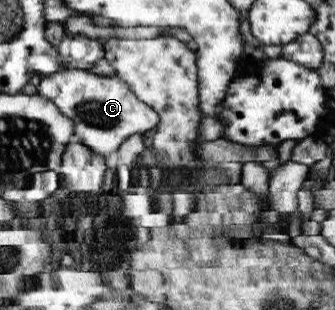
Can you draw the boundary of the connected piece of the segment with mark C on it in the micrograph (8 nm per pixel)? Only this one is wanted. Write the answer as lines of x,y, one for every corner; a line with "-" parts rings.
68,69
64,72
60,71
53,75
41,77
39,87
40,95
54,101
64,115
76,122
76,140
103,156
118,151
118,147
126,139
130,139
132,135
136,135
136,133
144,135
160,123
159,113
144,103
143,100
138,99
128,83
120,79
116,73
112,77
104,77
91,74
86,70

